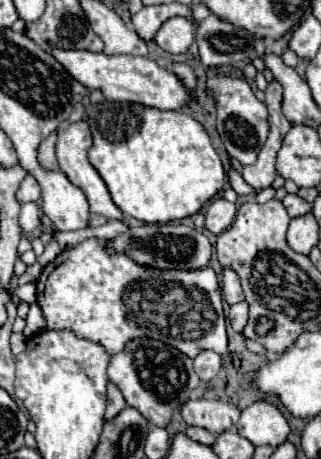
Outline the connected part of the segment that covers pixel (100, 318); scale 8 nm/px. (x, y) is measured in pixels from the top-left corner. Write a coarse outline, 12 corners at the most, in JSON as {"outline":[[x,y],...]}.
{"outline":[[86,239],[36,283],[48,329],[108,355],[228,353],[212,267],[142,269]]}

